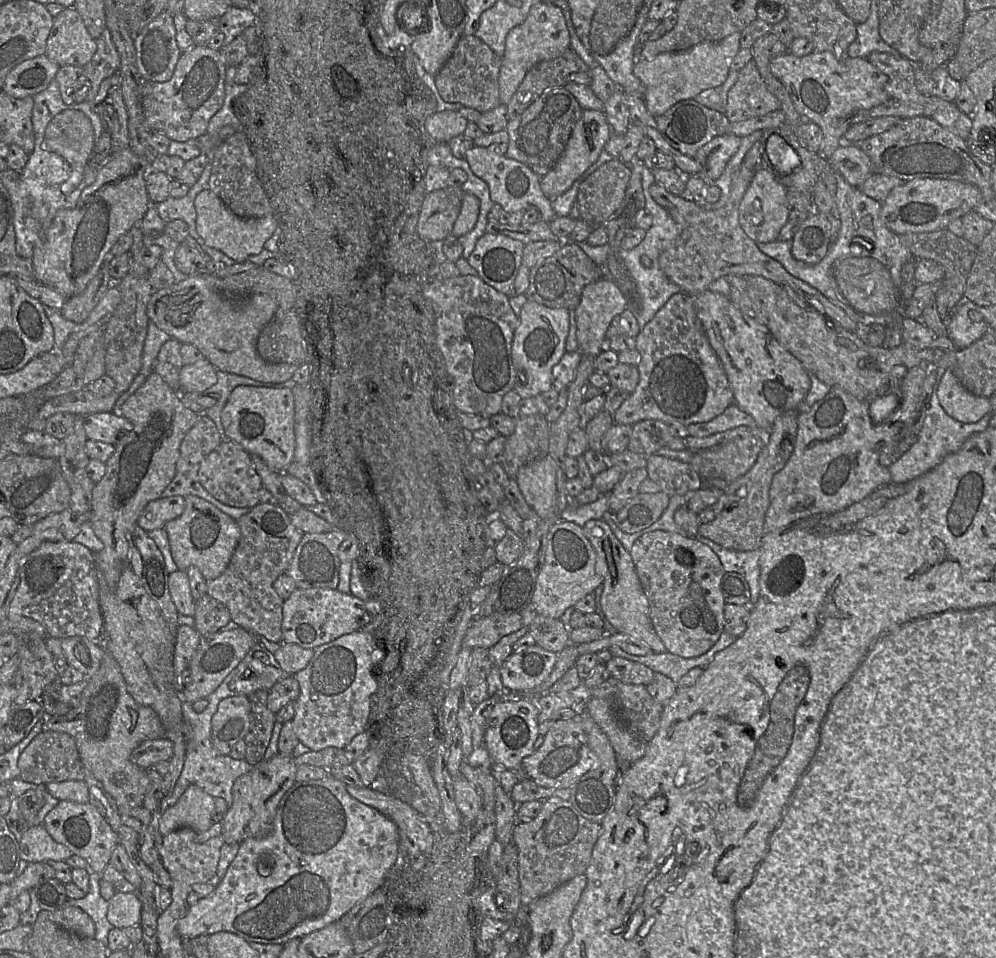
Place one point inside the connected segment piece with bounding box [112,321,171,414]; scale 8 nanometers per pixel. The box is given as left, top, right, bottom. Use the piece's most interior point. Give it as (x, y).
(155, 338)

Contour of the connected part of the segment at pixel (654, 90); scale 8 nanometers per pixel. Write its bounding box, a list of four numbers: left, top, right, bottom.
[633,32,741,117]

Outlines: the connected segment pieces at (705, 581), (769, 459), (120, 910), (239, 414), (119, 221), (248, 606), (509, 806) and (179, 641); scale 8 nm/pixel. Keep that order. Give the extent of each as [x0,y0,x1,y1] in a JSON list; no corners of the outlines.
[[630,530,725,658],[698,409,799,551],[107,892,142,928],[221,386,295,473],[32,148,152,299],[206,503,304,643],[495,784,516,846],[173,625,201,693]]

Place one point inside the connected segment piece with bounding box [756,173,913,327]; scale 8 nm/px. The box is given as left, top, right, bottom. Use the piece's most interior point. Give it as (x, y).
(861, 273)

